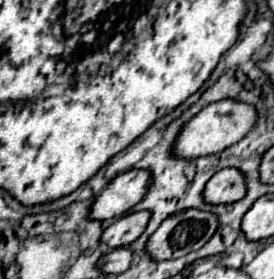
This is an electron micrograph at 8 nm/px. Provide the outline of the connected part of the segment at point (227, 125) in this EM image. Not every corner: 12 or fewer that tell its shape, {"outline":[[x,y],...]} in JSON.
{"outline":[[225,99],[201,109],[175,153],[219,153],[257,123],[253,105]]}

